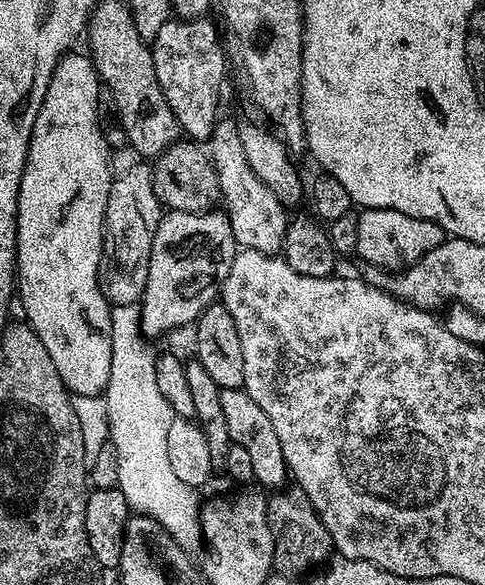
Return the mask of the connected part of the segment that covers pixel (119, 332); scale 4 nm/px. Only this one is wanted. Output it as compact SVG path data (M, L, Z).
M138 303L111 306L110 320L112 373L104 392L108 405L110 442L116 445L116 453L120 456L142 455L142 479L146 483L154 483L154 520L181 547L193 549L203 542L199 492L184 485L184 481L172 473L172 461L168 461L168 425L172 425L176 416L168 401L164 401L164 393L160 393L156 386L156 355L150 352L142 333L141 306Z

